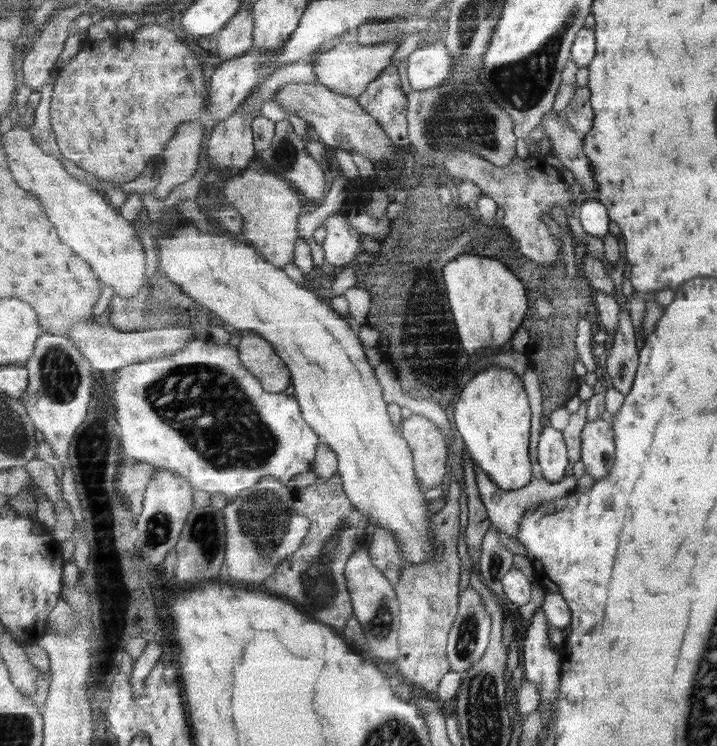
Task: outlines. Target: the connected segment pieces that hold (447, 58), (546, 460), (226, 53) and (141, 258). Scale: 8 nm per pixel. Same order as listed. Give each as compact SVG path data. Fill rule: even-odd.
M438 39L431 46L417 48L407 60L408 82L413 91L424 91L441 86L447 82L454 71L454 58L447 50L447 45L443 39Z
M550 426L540 431L538 459L543 477L549 482L555 484L566 477L566 468L571 463L567 459L567 446L556 428Z
M239 9L218 36L219 58L231 60L247 54L255 46L253 12Z
M13 127L2 134L1 143L8 156L11 173L17 185L34 194L42 203L55 225L59 239L83 257L104 285L109 285L115 294L133 298L147 284L147 256L138 238L135 223L127 220L120 211L113 208L98 189L89 188L80 180L75 180L58 158L43 152L35 144L34 136L25 128Z

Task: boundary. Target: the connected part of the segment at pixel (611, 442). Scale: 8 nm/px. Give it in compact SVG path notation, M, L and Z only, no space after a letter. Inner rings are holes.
M607 420L587 421L582 429L582 463L595 481L607 478L615 466L615 439L614 424Z

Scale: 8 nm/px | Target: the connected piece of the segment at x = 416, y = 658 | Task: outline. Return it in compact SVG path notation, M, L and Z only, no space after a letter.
M451 469L451 483L447 491L447 502L443 508L434 514L432 518L432 532L434 532L434 544L444 549L447 560L444 562L427 562L418 565L406 564L399 583L394 586L399 598L399 624L402 624L399 634L399 657L395 660L400 672L401 679L417 685L421 689L435 694L443 677L452 669L448 659L448 638L452 626L457 620L460 608L461 589L465 583L465 575L461 572L461 566L457 558L457 540L461 536L461 510L459 510L459 498L463 492L462 482L457 482L457 473Z

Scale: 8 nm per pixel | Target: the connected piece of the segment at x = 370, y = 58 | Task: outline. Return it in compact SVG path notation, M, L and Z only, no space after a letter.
M344 39L329 46L314 60L314 71L319 83L339 94L360 97L369 84L392 63L395 51L401 40L381 42L379 44L361 45L353 39Z

